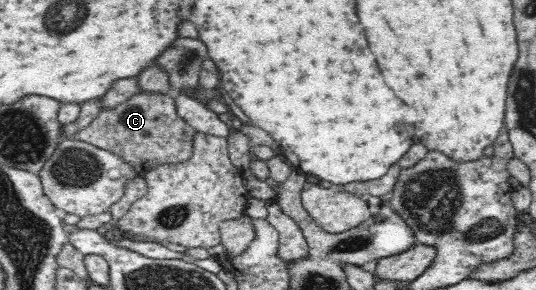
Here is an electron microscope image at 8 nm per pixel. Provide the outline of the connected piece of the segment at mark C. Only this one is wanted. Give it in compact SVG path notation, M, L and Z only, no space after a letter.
M140 92L114 109L100 111L88 127L74 135L74 139L115 153L136 171L145 172L153 166L185 163L194 153L194 135L197 132L176 113L174 94Z

